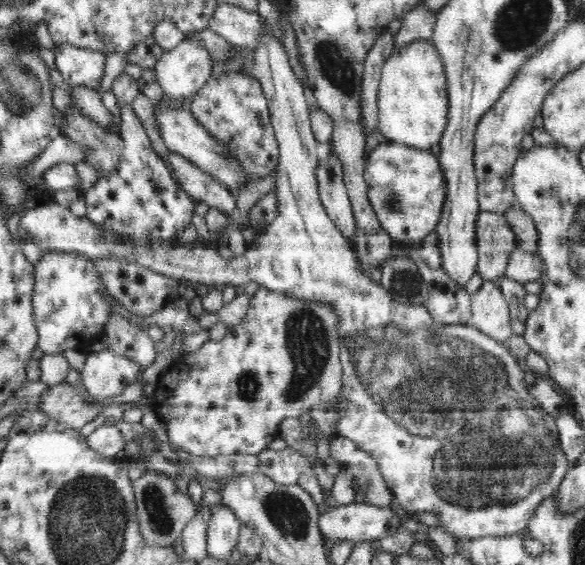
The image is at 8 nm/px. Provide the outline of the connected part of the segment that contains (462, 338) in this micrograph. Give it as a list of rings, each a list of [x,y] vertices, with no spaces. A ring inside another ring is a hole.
[[[263,21],[263,32],[258,38],[258,47],[252,52],[253,70],[251,77],[258,79],[263,89],[263,94],[269,105],[270,123],[272,124],[276,141],[279,149],[279,166],[276,172],[275,195],[277,195],[277,214],[275,218],[267,224],[266,231],[255,240],[254,245],[247,247],[245,254],[238,257],[229,257],[227,259],[220,256],[216,248],[211,246],[197,246],[195,248],[186,248],[183,245],[158,247],[133,247],[131,243],[125,243],[121,239],[117,239],[115,234],[101,226],[91,222],[88,218],[80,218],[76,216],[69,207],[65,207],[57,201],[51,201],[38,205],[31,210],[21,210],[19,215],[19,226],[22,226],[26,232],[30,234],[33,242],[40,246],[43,250],[53,249],[57,251],[75,251],[77,253],[85,253],[85,255],[93,258],[109,258],[114,257],[123,261],[140,264],[158,272],[159,274],[173,277],[185,283],[200,283],[205,285],[214,285],[219,291],[227,283],[231,283],[237,287],[245,286],[251,280],[259,284],[259,287],[273,289],[299,297],[299,299],[309,299],[309,301],[321,301],[327,303],[335,309],[335,313],[339,315],[339,333],[340,340],[340,360],[343,365],[343,389],[339,399],[347,401],[345,414],[339,421],[339,435],[355,442],[359,450],[365,450],[375,461],[377,461],[381,477],[384,478],[392,493],[393,499],[397,500],[397,504],[403,507],[403,511],[407,514],[419,514],[422,512],[435,513],[438,516],[440,526],[457,539],[476,539],[482,536],[505,536],[517,534],[525,530],[528,520],[535,514],[535,510],[541,506],[543,500],[547,500],[549,496],[556,496],[559,485],[564,479],[565,473],[568,471],[567,456],[562,451],[559,443],[559,432],[555,425],[554,418],[545,411],[545,408],[538,404],[538,401],[527,391],[523,376],[525,376],[525,367],[511,355],[508,345],[499,342],[489,335],[478,331],[472,324],[463,325],[461,323],[453,323],[445,325],[433,321],[430,312],[423,305],[413,305],[409,303],[399,302],[383,288],[379,283],[371,279],[370,275],[364,272],[358,266],[356,256],[350,246],[350,240],[341,234],[341,231],[335,226],[335,223],[329,218],[325,207],[321,204],[318,188],[317,188],[317,141],[310,125],[309,109],[307,108],[307,100],[303,95],[305,83],[299,81],[291,66],[289,65],[289,57],[281,45],[281,41],[277,39],[274,31],[268,22]]]

